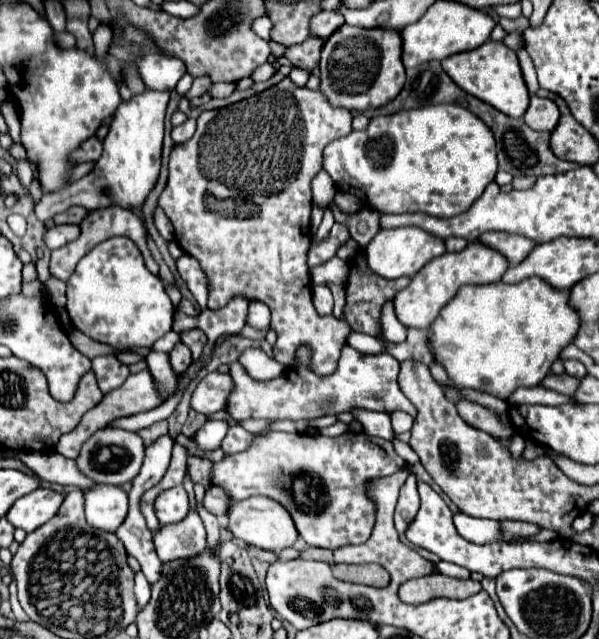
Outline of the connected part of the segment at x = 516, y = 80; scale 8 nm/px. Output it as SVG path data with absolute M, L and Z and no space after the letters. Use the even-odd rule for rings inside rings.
M487 40L483 46L469 50L469 52L459 52L443 60L443 70L451 74L453 82L467 90L469 94L477 96L479 100L495 106L497 110L503 110L505 114L511 114L511 118L521 118L529 106L529 92L521 74L519 60L515 52L505 46L503 42Z

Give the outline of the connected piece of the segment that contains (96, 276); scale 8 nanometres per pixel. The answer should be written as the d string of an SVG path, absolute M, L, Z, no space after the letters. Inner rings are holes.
M111 238L89 252L67 280L67 312L77 330L109 344L115 352L153 348L171 330L173 304L163 282L153 276L129 238Z

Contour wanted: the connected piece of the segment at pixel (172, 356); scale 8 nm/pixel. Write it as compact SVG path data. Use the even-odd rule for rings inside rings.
M177 342L175 348L169 352L169 362L171 362L171 370L175 374L183 374L189 366L191 366L191 352L183 342Z

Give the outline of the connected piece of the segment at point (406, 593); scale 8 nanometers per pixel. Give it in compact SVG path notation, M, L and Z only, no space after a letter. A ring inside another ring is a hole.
M429 574L417 580L409 580L399 588L399 596L407 604L425 604L433 598L453 598L463 600L481 590L479 582L455 580L443 574Z

